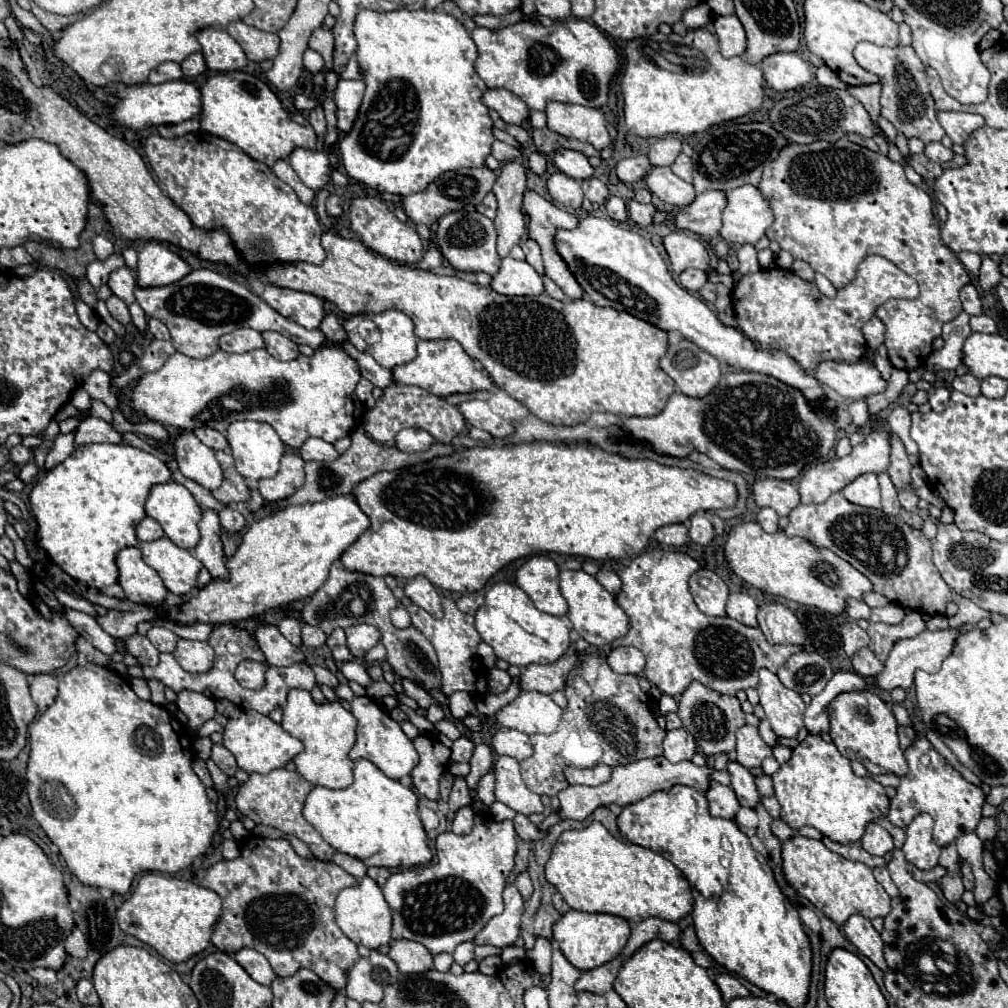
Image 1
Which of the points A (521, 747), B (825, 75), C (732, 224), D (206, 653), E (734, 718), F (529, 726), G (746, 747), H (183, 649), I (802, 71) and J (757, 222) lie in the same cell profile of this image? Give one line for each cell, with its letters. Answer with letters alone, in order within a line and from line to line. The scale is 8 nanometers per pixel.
A
B
C J
D H
E
F
G
I

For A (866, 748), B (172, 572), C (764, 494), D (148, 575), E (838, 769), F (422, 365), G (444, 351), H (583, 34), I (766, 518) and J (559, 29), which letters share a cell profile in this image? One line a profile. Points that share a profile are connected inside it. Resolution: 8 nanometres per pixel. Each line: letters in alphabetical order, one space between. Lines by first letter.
A
B
C
D
E
F G
H J
I

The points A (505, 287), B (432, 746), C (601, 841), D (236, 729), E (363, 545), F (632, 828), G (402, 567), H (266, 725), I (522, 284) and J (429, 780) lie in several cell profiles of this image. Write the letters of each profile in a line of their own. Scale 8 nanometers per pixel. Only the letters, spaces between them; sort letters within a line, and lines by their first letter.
A I
B J
C
D H
E G
F

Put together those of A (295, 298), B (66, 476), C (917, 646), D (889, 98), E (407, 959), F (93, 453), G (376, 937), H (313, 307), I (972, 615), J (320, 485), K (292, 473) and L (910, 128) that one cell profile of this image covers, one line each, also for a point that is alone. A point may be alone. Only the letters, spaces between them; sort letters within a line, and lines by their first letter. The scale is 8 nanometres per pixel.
A H
B F
C
D L
E
G
I
J
K

